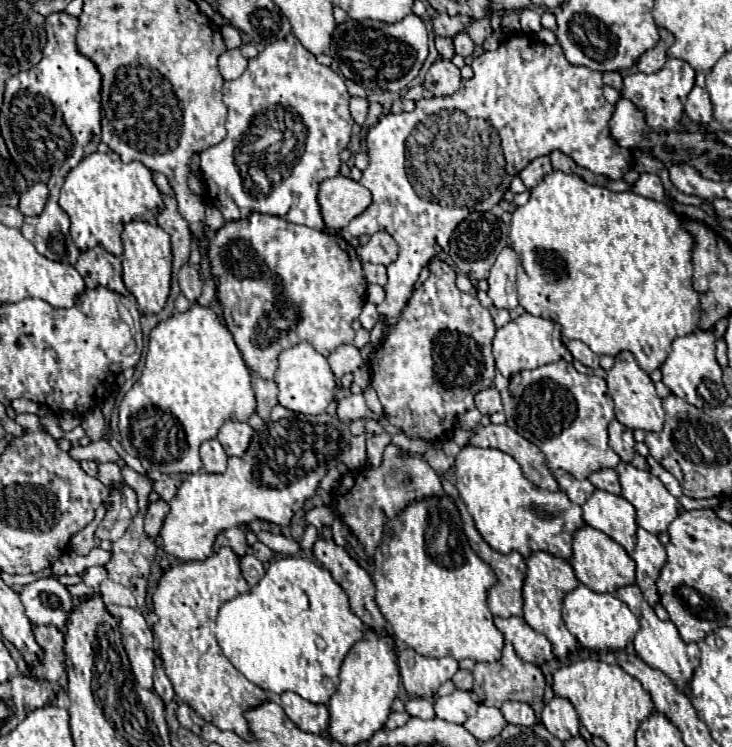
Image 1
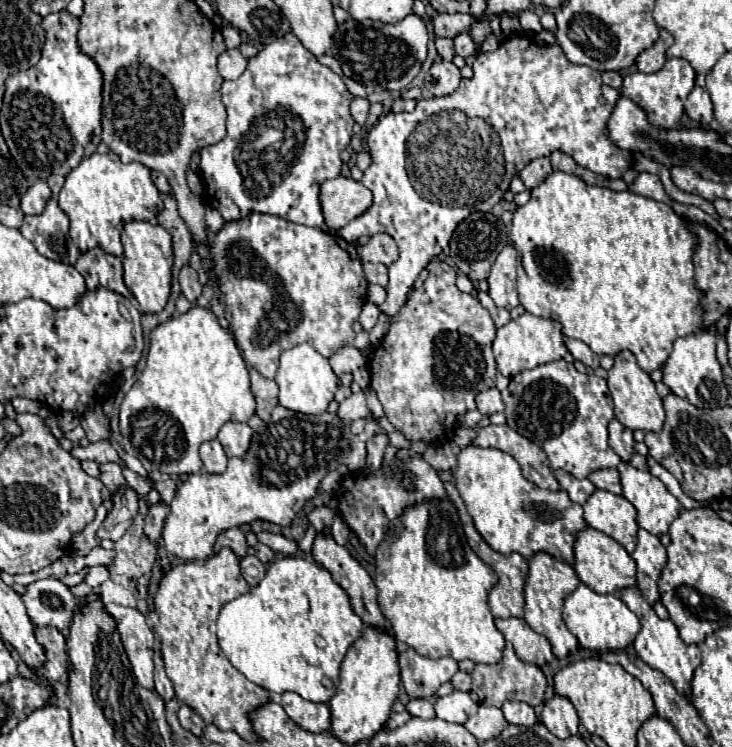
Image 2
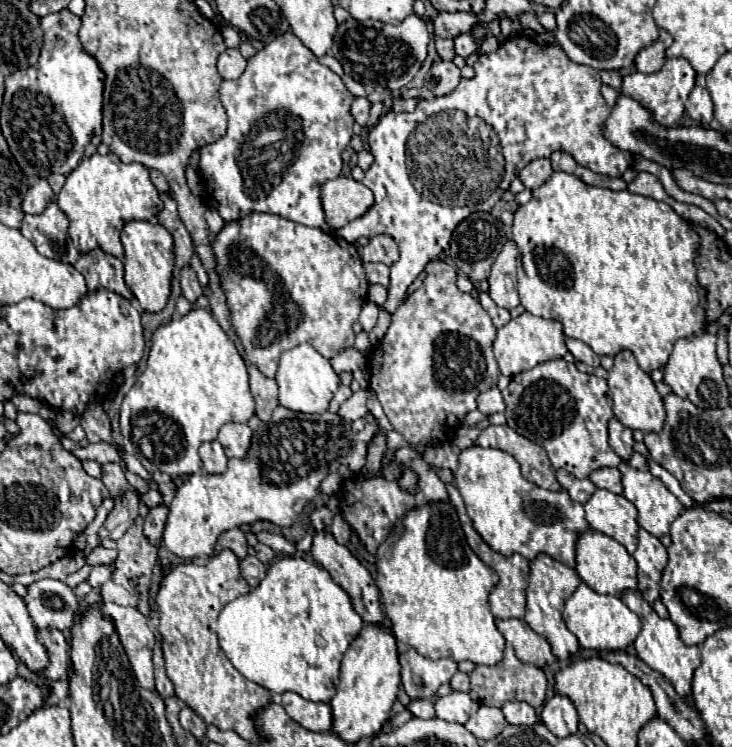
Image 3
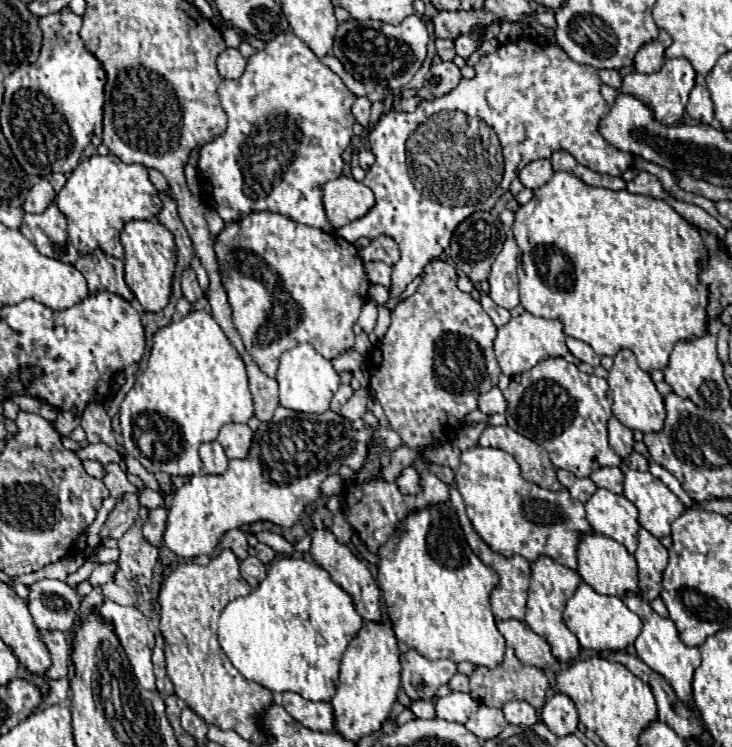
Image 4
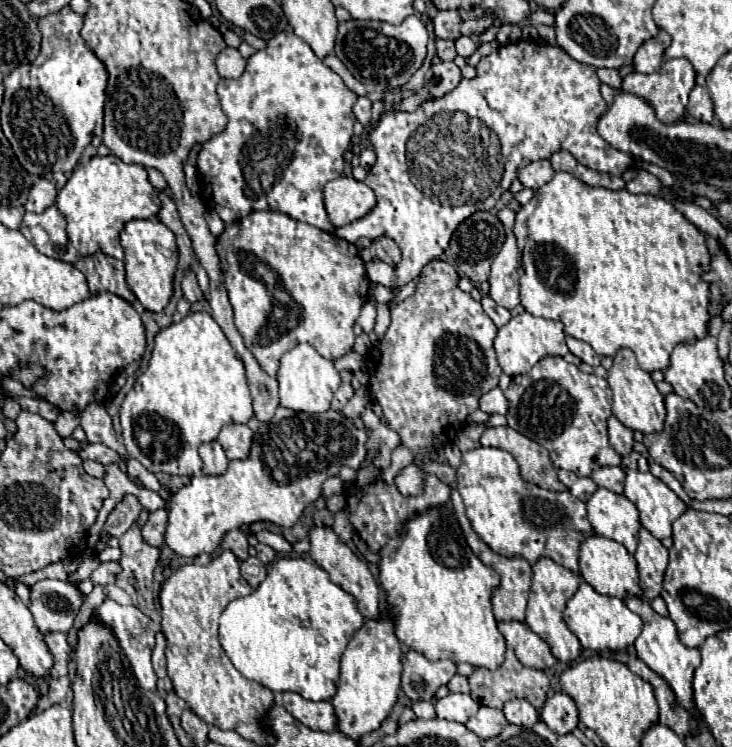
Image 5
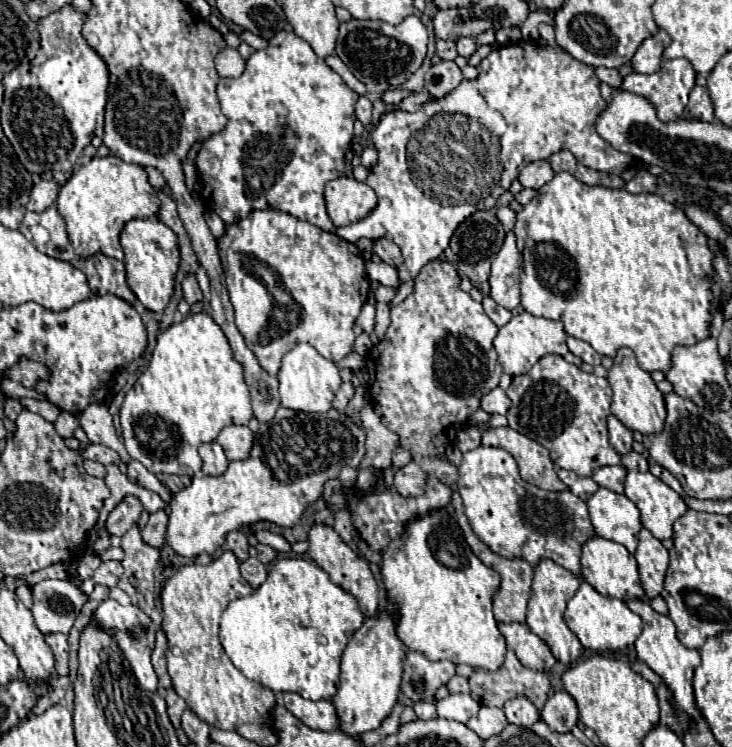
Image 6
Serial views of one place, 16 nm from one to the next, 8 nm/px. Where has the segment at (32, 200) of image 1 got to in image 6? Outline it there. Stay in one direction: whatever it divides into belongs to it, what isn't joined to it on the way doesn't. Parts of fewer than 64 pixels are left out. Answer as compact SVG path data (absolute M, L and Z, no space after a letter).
M38 180L30 192L30 200L26 204L26 210L30 212L44 212L56 202L58 186L52 180Z

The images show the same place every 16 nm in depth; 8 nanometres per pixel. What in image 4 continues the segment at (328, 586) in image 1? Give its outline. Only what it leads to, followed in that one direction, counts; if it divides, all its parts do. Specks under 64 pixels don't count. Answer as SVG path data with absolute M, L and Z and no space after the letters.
M284 556L270 564L266 578L248 596L226 604L218 620L218 640L234 668L248 680L270 692L296 692L312 702L330 702L336 694L338 668L348 644L362 628L364 620L354 610L352 598L332 582L330 574L304 558Z

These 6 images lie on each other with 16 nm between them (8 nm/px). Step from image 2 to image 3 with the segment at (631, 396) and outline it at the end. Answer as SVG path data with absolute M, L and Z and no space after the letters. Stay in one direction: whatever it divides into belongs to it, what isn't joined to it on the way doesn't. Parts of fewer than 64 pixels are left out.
M622 350L614 356L614 366L608 372L608 388L614 398L614 416L630 430L642 430L642 432L660 432L666 412L662 406L662 398L654 388L652 378L636 364L636 358L632 352Z

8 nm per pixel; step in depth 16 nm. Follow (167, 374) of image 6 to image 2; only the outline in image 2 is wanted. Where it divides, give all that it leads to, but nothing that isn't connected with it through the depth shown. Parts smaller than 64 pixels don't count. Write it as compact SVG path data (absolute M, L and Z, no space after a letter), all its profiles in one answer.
M192 306L186 314L178 314L158 324L150 334L150 350L146 368L122 400L120 434L122 448L136 456L148 472L192 474L202 468L198 448L206 440L214 440L220 426L228 420L248 422L256 410L256 400L250 388L250 374L234 338L220 326L210 308Z

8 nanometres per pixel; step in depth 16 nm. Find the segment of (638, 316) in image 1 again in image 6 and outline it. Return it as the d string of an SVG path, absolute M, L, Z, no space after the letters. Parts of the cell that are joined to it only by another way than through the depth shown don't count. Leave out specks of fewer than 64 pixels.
M558 172L554 178L544 184L538 194L522 208L522 212L516 214L516 226L514 234L518 238L518 248L522 252L524 274L520 277L520 304L530 312L532 316L544 316L552 320L560 320L564 324L564 332L588 342L598 354L602 356L616 356L620 348L630 348L642 370L654 372L662 370L666 372L670 368L670 354L678 344L694 344L702 338L706 338L712 314L710 314L710 304L712 304L712 292L710 286L712 282L704 280L708 272L712 272L712 252L708 250L706 244L706 234L694 226L682 210L678 210L674 204L666 202L662 196L656 194L630 194L628 190L610 190L604 186L588 186L580 180L576 180L570 172Z

